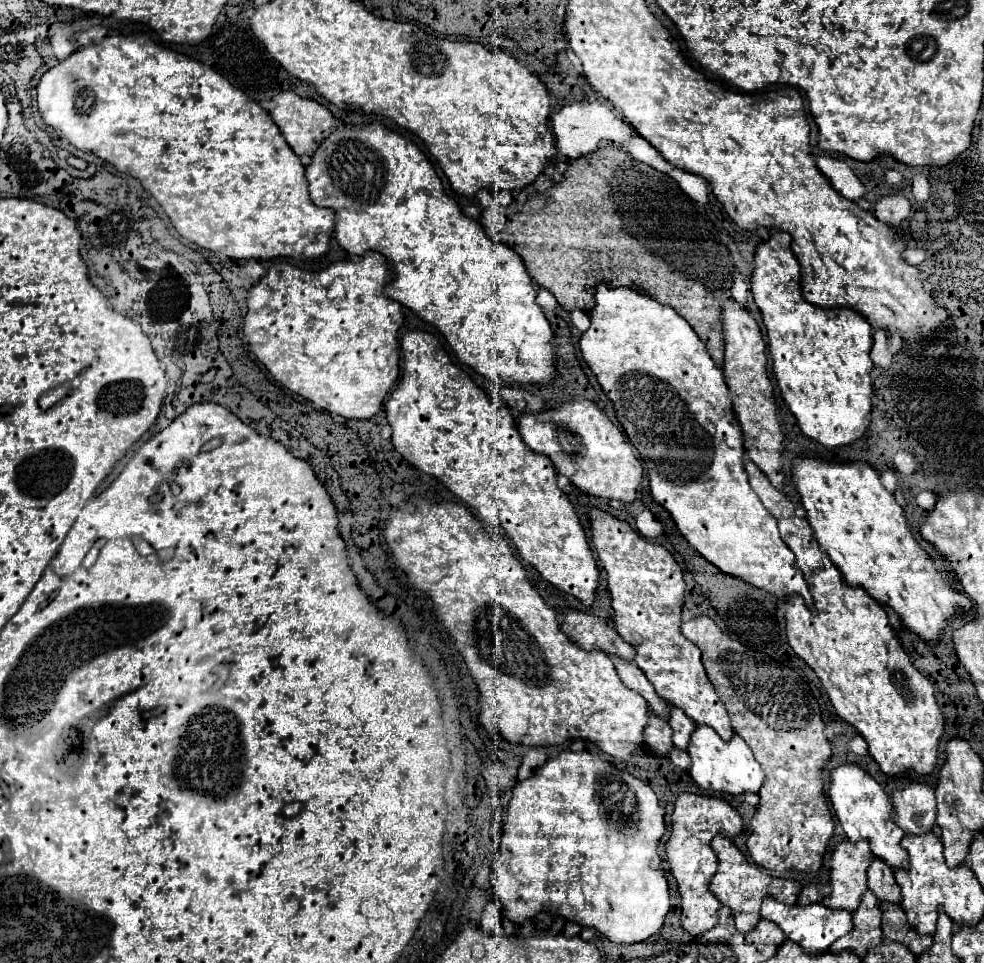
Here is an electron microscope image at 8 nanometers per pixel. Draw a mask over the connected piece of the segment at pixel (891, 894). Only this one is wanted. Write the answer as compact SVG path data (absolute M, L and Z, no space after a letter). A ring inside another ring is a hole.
M873 858L869 872L867 872L869 888L873 890L877 902L891 902L891 904L901 904L901 892L897 888L897 882L893 878L891 868L883 864L883 860Z

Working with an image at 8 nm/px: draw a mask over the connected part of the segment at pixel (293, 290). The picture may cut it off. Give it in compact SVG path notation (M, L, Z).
M367 252L361 260L353 262L353 260L345 260L345 262L335 262L325 270L319 272L309 272L297 266L291 266L287 262L275 262L269 272L259 280L259 284L255 284L249 292L247 292L247 318L245 318L245 326L243 326L243 334L253 350L253 354L263 362L263 366L271 372L271 376L283 384L285 388L289 388L291 392L311 400L313 404L317 404L321 410L331 412L331 414L339 414L343 418L357 418L357 420L369 420L373 418L381 406L383 400L387 398L391 386L395 384L395 380L399 378L399 330L403 326L403 312L401 312L401 304L391 300L389 296L385 296L385 286L391 284L393 280L393 272L391 272L391 264L389 260L379 254L379 252Z

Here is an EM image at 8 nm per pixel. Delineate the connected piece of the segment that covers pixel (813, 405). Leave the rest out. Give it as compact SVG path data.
M773 232L767 242L759 244L751 292L767 328L773 374L801 432L829 450L863 438L871 420L873 396L869 356L873 328L869 322L849 308L825 310L801 298L799 262L791 252L787 232Z

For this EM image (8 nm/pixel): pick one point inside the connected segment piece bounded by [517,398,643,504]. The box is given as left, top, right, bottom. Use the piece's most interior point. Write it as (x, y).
(584, 445)

